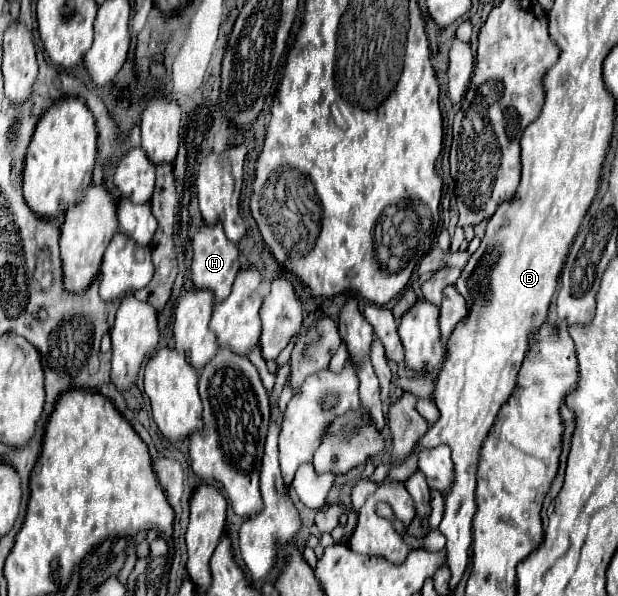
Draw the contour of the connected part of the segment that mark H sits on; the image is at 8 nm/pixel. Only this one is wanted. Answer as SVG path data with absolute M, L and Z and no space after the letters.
M214 223L214 225L204 225L192 239L192 247L194 247L194 259L192 259L192 281L196 287L202 289L210 289L216 297L216 301L226 299L226 295L230 295L232 283L236 273L240 271L240 253L238 247L234 243L230 243L222 231L222 223Z

